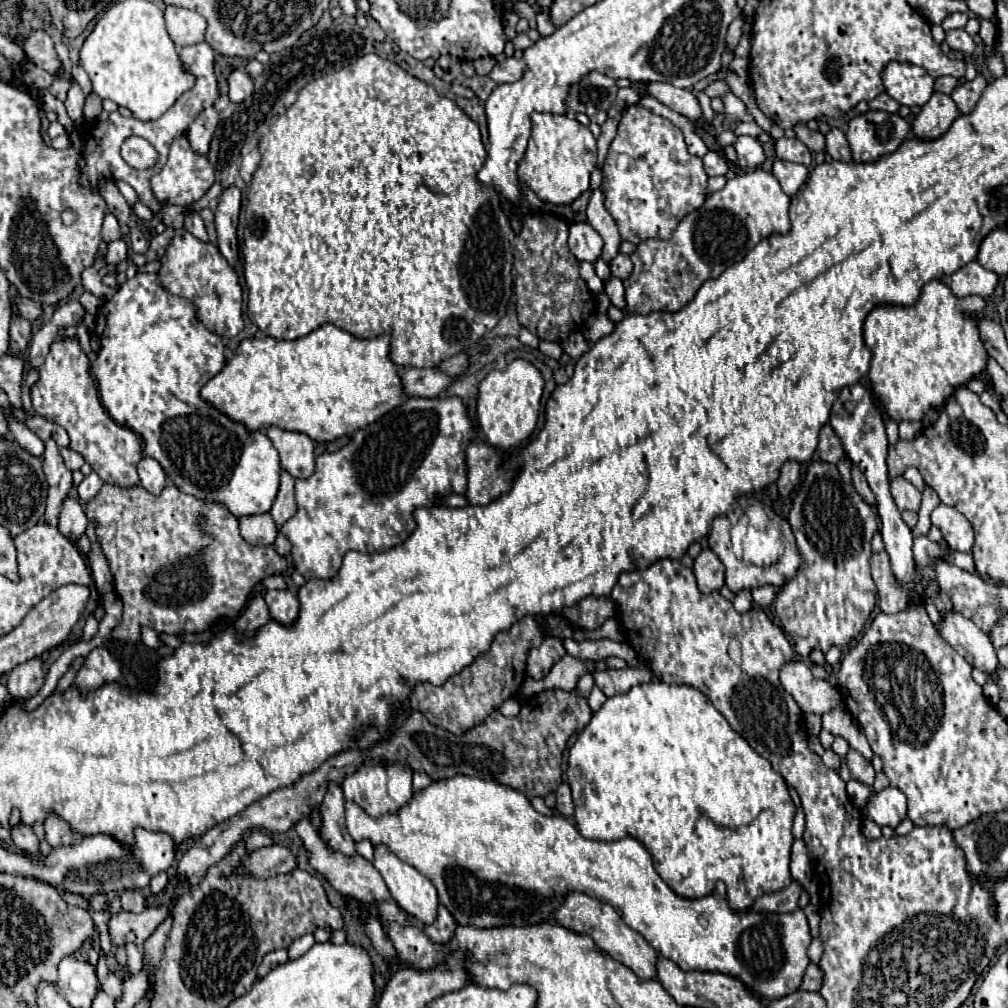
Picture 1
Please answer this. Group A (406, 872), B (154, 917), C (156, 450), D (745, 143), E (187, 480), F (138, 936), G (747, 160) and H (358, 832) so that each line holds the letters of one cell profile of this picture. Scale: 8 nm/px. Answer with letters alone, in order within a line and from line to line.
A
B F
C E
D G
H

